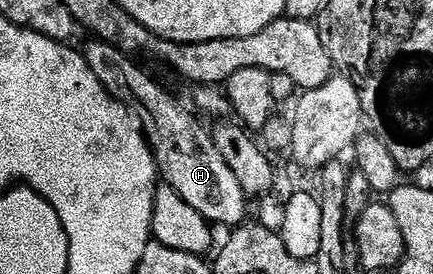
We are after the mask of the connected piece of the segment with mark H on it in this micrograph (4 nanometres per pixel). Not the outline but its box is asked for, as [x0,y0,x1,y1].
[84,38,248,225]

